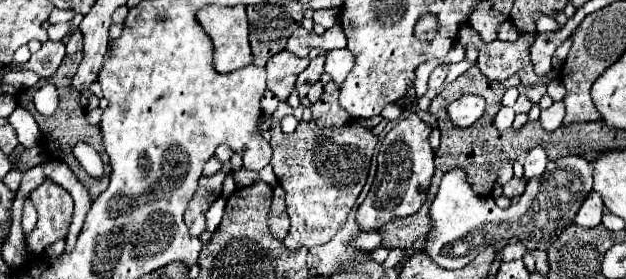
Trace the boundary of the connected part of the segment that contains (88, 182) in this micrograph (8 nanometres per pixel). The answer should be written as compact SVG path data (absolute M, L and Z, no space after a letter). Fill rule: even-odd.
M75 53L75 55L67 55L65 59L63 59L63 63L59 65L59 69L49 77L49 83L53 83L55 87L57 87L57 91L59 91L59 107L57 107L57 111L53 113L53 115L49 115L49 117L45 117L45 115L41 115L37 109L35 109L35 105L33 105L33 93L37 91L35 87L29 87L29 89L21 89L19 93L17 93L17 103L19 103L19 107L23 107L23 109L27 109L27 111L31 111L33 113L33 117L35 117L35 121L37 121L37 125L39 125L39 129L41 129L41 147L43 147L43 151L47 151L47 157L51 157L51 159L55 159L55 161L65 161L67 165L69 165L69 169L75 173L75 177L87 187L87 191L89 191L89 195L91 195L91 199L95 199L101 191L105 191L107 189L107 183L109 183L109 173L111 173L111 169L109 169L109 159L107 159L107 153L103 151L103 143L101 143L101 135L99 135L99 127L93 127L93 125L89 125L87 123L87 119L85 119L85 111L81 109L81 105L79 105L79 93L75 93L75 91L71 91L71 75L75 75L75 71L77 71L77 67L79 67L79 63L81 63L81 53ZM79 141L85 141L85 143L89 143L99 155L101 155L101 159L103 159L103 163L105 163L105 173L101 175L101 177L91 177L91 175L87 175L85 173L85 169L79 165L79 161L75 159L75 155L73 155L73 147L75 147L75 143L79 143Z

